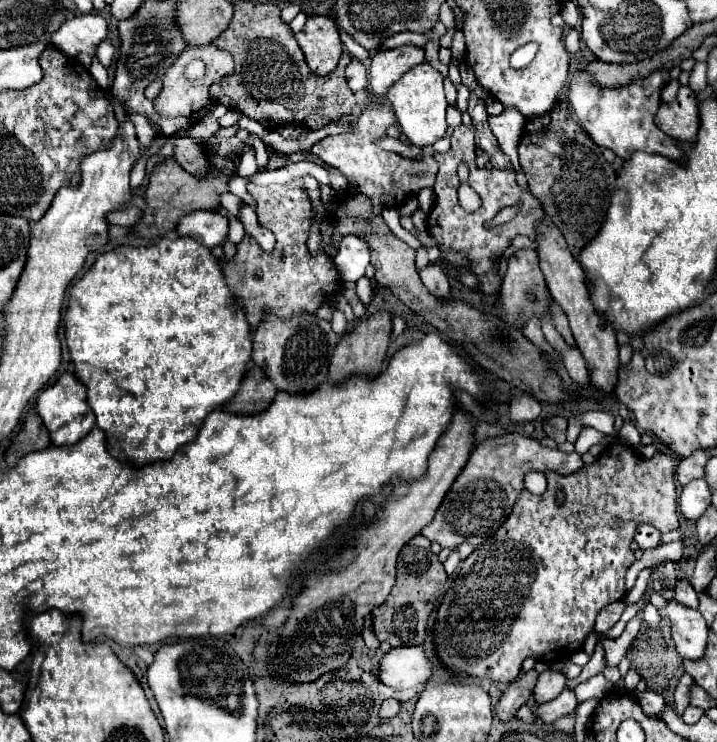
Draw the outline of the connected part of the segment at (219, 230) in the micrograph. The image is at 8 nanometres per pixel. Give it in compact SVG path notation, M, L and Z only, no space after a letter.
M194 211L180 219L178 233L196 239L204 247L214 247L228 237L228 219L216 211Z

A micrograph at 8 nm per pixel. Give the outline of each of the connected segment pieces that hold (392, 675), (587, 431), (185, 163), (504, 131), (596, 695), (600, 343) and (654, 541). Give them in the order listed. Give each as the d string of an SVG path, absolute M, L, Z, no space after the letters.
M422 645L396 647L382 657L378 679L394 689L422 691L426 681L432 677L432 671L434 665L426 657L426 649Z
M584 427L574 445L576 445L576 453L584 455L592 445L600 445L600 443L606 443L606 435L596 431L596 429L592 429L592 427Z
M178 139L174 147L174 159L192 175L204 175L210 167L202 145L198 145L194 139Z
M506 107L500 115L490 115L488 123L490 123L492 133L498 139L500 149L512 159L514 169L518 171L518 175L520 175L520 187L526 187L526 177L522 175L520 163L518 163L518 151L516 151L518 139L522 135L522 127L526 123L526 117L516 107Z
M602 673L590 677L588 681L580 683L574 689L574 693L576 693L576 697L578 697L580 703L588 701L588 699L600 699L602 701L602 699L606 699L610 695L610 691L612 691L612 683Z
M540 221L536 227L536 253L540 259L540 269L546 277L546 285L550 289L550 295L562 305L564 313L570 319L570 329L574 333L574 339L578 343L578 349L582 351L588 369L590 369L590 379L592 387L610 393L616 385L618 379L618 343L616 343L616 333L612 331L610 325L602 321L598 313L594 313L592 303L588 299L588 289L586 289L586 279L584 271L574 259L574 255L568 251L564 235L554 227L554 223Z
M642 525L642 527L638 527L634 541L640 545L642 551L646 551L646 549L658 547L660 545L660 537L662 537L662 533L656 531L652 525Z

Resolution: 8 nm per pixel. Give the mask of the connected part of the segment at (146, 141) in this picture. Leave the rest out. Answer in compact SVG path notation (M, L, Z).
M134 115L134 125L138 127L138 139L140 139L140 143L144 145L144 147L148 147L150 143L152 143L152 139L154 139L154 135L156 135L156 131L154 131L154 127L150 125L150 121L146 119L146 117L142 117L142 115Z

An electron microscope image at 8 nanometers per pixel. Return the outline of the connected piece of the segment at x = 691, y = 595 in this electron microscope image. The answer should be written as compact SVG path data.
M678 579L678 583L676 583L676 595L674 595L674 597L676 597L680 603L698 607L698 595L696 595L694 587L690 585L690 581L686 581L686 579Z

